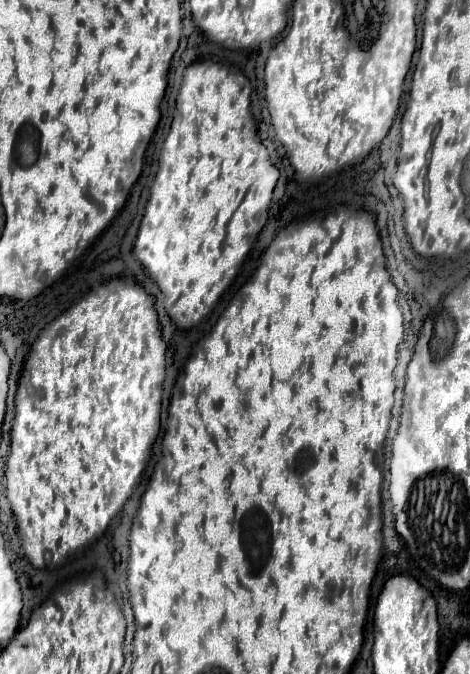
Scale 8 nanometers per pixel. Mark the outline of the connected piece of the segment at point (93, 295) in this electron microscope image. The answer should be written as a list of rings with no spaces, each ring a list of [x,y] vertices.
[[[118,279],[92,289],[80,303],[72,305],[66,313],[54,319],[40,331],[40,337],[32,345],[28,361],[24,365],[18,393],[16,393],[16,417],[12,425],[12,443],[10,457],[6,461],[6,493],[16,517],[18,535],[22,541],[24,557],[36,567],[58,567],[64,563],[66,555],[76,553],[78,549],[94,543],[104,535],[112,519],[122,511],[124,503],[130,499],[134,485],[140,481],[140,475],[150,457],[150,447],[160,433],[160,407],[162,407],[162,383],[164,383],[164,353],[166,345],[162,341],[162,331],[158,327],[158,317],[154,311],[154,299],[138,283]]]

